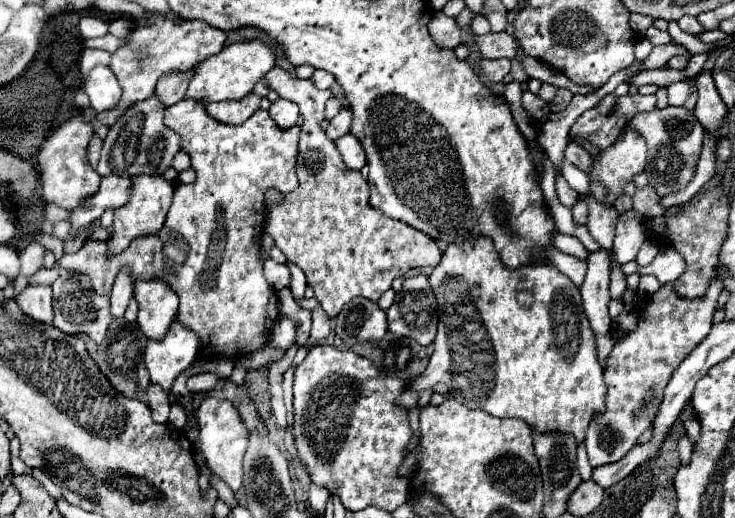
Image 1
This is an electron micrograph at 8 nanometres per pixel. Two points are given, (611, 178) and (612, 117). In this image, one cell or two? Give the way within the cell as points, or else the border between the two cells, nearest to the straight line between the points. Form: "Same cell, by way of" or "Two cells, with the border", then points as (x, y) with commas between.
Two cells, with the border (602, 150), (614, 144), (622, 130), (630, 123)

